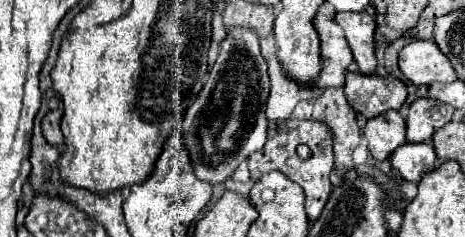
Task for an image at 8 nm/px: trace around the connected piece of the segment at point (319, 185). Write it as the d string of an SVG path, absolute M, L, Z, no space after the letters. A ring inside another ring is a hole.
M275 120L269 122L269 132L267 132L267 142L265 148L261 148L259 152L253 152L253 156L249 156L249 172L253 180L259 180L263 174L271 172L271 170L279 170L283 172L289 180L297 182L303 192L305 192L305 212L309 216L309 220L317 220L325 202L331 196L331 170L333 170L333 134L329 132L329 126L325 122L319 120ZM299 144L307 144L313 152L313 156L309 160L301 160L297 156L297 146Z

